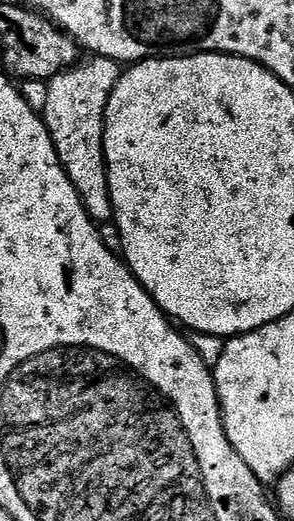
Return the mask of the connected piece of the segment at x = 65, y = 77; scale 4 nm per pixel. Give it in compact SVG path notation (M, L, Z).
M92 56L87 60L91 61L85 62L86 60L84 60L82 63L76 63L51 78L47 86L47 103L42 106L41 116L47 123L47 130L57 147L65 171L71 176L71 182L74 183L81 195L85 211L90 215L92 221L103 223L99 225L99 234L105 243L105 247L109 247L109 251L122 254L123 244L121 243L118 224L105 225L103 222L107 219L109 221L113 215L109 179L107 178L107 160L103 150L103 128L105 127L109 95L113 91L113 87L117 87L121 65L118 61L110 61L108 57Z

